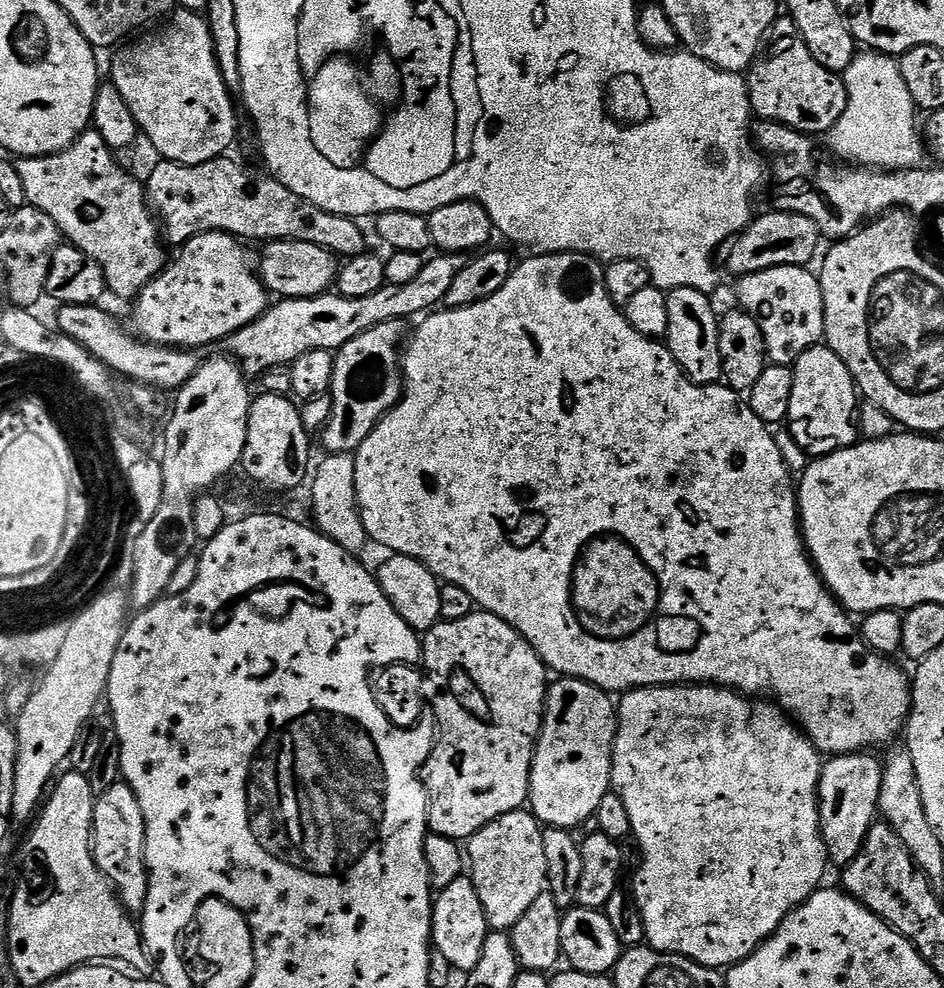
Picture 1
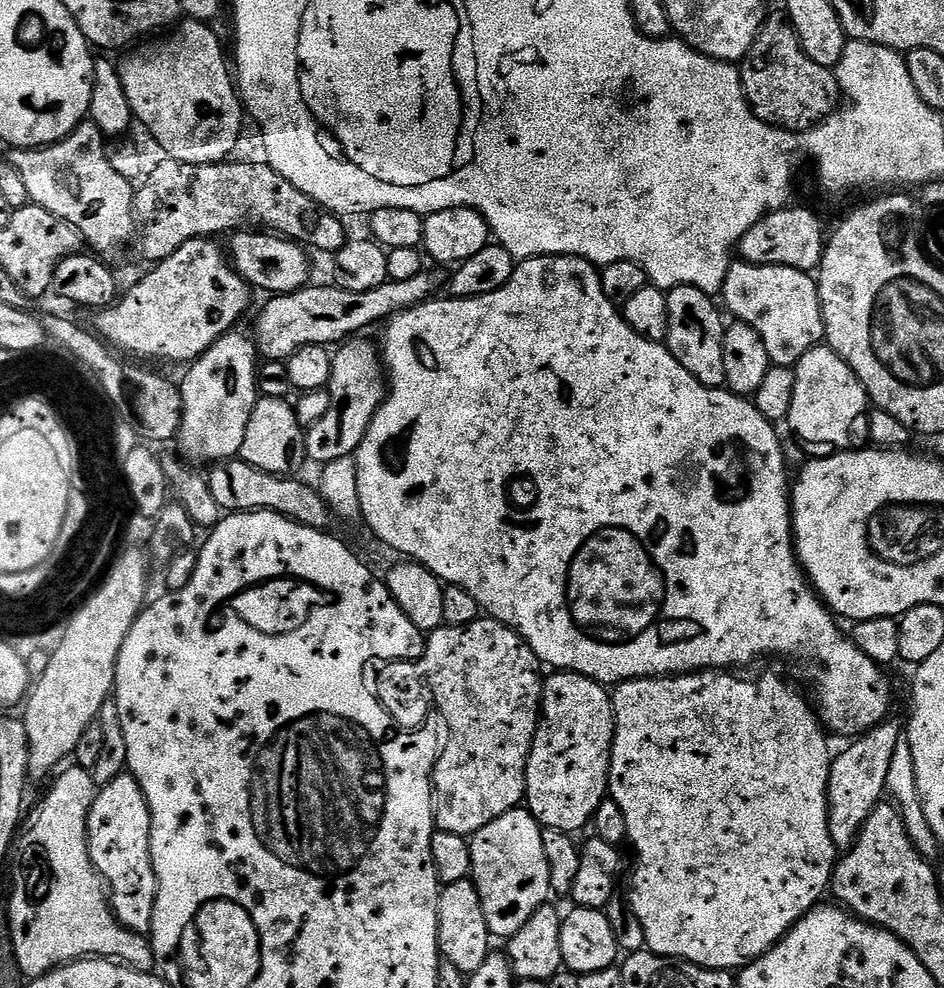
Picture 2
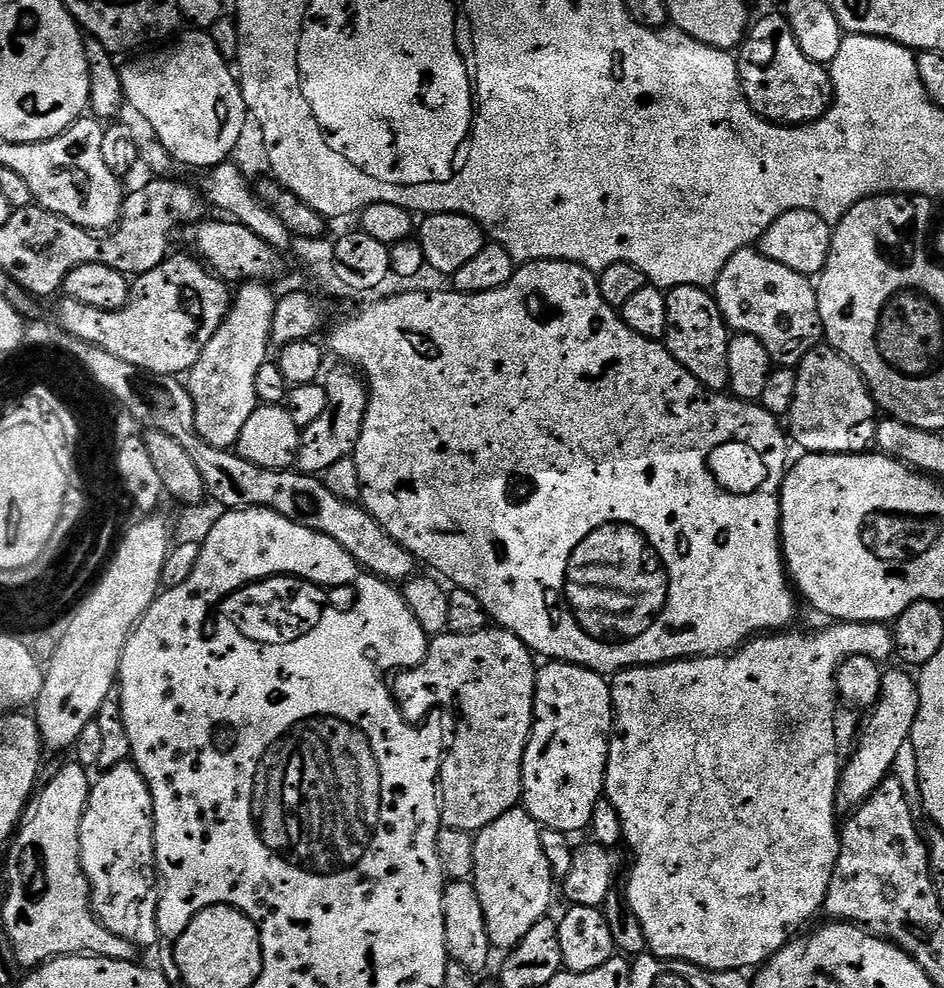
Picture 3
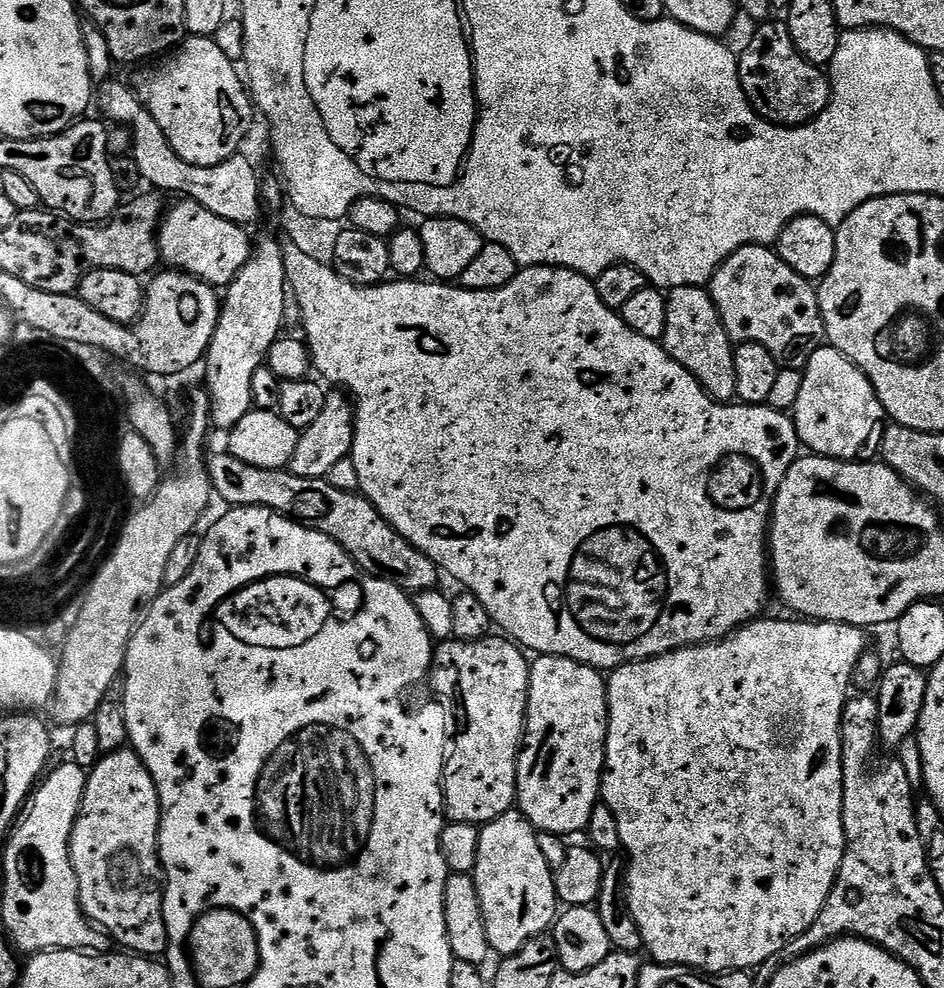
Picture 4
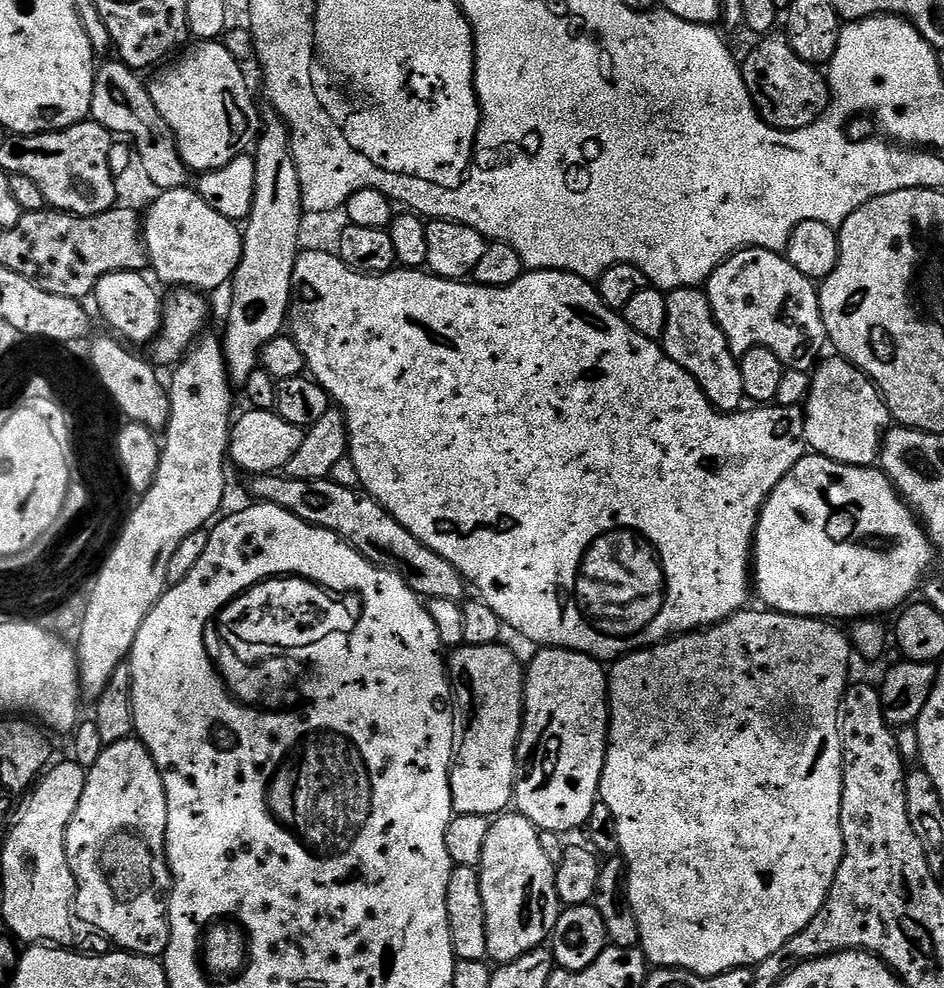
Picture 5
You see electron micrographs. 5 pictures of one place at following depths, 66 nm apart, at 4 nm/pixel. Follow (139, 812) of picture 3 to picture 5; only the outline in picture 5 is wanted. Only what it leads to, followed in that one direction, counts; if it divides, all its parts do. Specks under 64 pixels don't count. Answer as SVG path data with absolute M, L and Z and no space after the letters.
M129 738L122 742L114 742L105 747L104 753L94 762L94 766L87 769L86 786L82 790L82 798L78 802L78 810L74 810L74 818L70 818L70 826L66 830L66 854L70 862L70 870L76 879L75 915L84 924L97 928L104 936L113 940L117 949L133 952L135 956L163 957L170 942L170 922L168 921L168 901L172 890L172 871L168 868L166 854L166 818L168 817L168 803L166 790L162 782L162 774L150 754L150 750L138 738Z

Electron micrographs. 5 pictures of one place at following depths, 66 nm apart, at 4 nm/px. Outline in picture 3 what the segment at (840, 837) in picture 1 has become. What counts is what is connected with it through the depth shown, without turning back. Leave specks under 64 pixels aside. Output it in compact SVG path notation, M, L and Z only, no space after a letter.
M892 668L885 676L883 673L879 677L878 695L870 712L872 717L869 718L868 725L864 728L860 745L853 750L849 760L847 757L843 765L840 785L836 791L836 807L841 813L851 813L870 798L870 794L878 790L881 782L889 779L898 749L910 744L914 730L914 718L918 718L920 686L915 675L911 676L910 673L903 672L903 670L908 670L900 668Z

